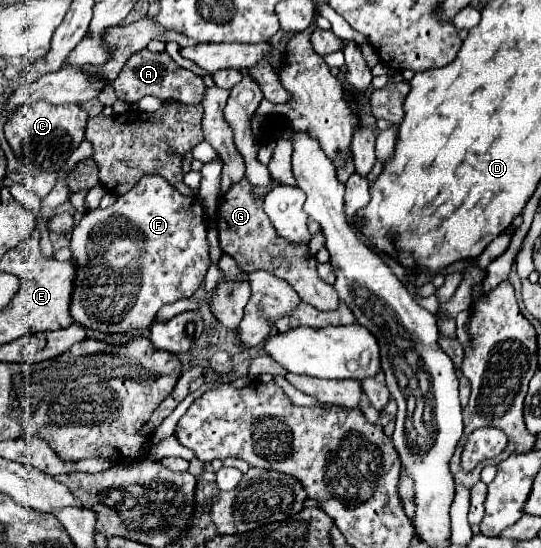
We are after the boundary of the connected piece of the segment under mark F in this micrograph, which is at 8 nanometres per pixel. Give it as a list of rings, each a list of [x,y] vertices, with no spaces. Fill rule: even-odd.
[[[141,177],[125,195],[117,197],[109,209],[89,211],[73,229],[71,253],[75,261],[75,281],[69,313],[75,323],[101,333],[135,333],[155,323],[157,311],[179,299],[191,297],[203,283],[211,265],[207,243],[207,217],[197,197],[185,197],[163,177]]]

